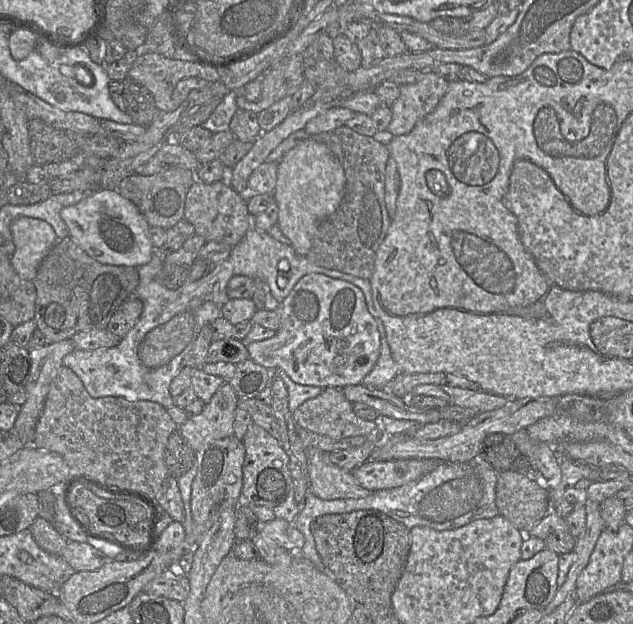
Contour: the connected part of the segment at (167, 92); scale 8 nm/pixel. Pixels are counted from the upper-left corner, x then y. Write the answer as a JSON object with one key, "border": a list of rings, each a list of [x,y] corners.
{"border":[[[142,53],[129,71],[129,77],[140,82],[153,95],[160,111],[177,109],[172,99],[176,84],[185,78],[198,77],[210,83],[221,77],[221,71],[193,61],[167,58],[158,53]]]}

